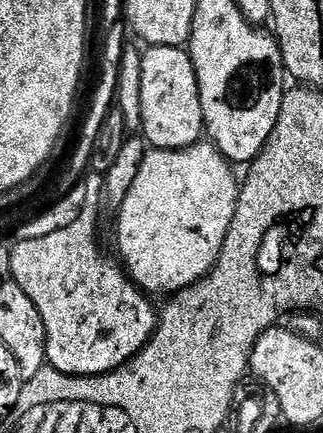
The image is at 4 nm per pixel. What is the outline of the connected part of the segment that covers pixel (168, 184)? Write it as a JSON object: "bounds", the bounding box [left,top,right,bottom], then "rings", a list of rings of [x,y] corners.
{"bounds":[116,142,240,295],"rings":[[[199,142],[172,151],[155,149],[146,152],[141,170],[126,194],[125,201],[118,208],[120,217],[116,220],[119,259],[129,279],[141,291],[151,295],[175,294],[209,274],[230,230],[240,194],[238,176],[236,178],[232,171],[233,165],[225,160],[224,155],[211,142]]]}

